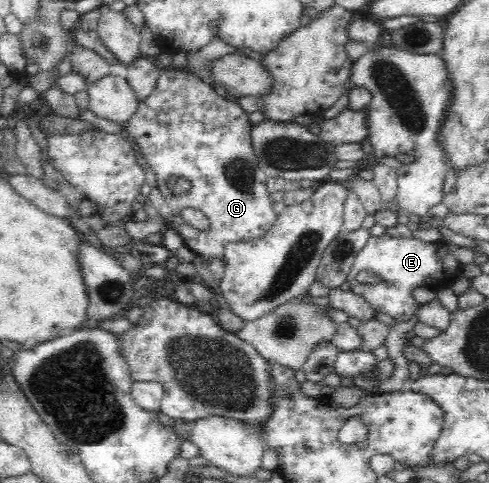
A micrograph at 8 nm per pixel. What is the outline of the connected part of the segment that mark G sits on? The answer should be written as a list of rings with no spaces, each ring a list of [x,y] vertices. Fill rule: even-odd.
[[[172,67],[160,73],[155,90],[138,104],[135,114],[126,124],[129,138],[146,159],[149,170],[156,174],[158,188],[171,208],[172,228],[183,238],[184,246],[206,259],[213,256],[223,258],[226,244],[263,236],[276,219],[265,185],[268,176],[259,168],[253,148],[253,123],[248,114],[249,112],[241,107],[240,100],[227,97],[214,84],[206,84],[195,75],[183,69],[177,71]],[[171,179],[189,181],[189,190],[181,194],[172,192],[168,185]],[[186,208],[195,208],[200,213],[203,220],[200,227],[187,224],[182,219],[181,212]]]

